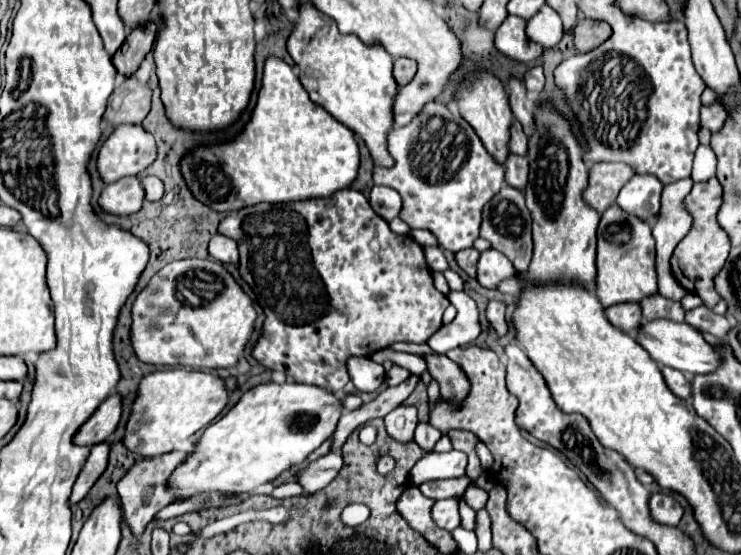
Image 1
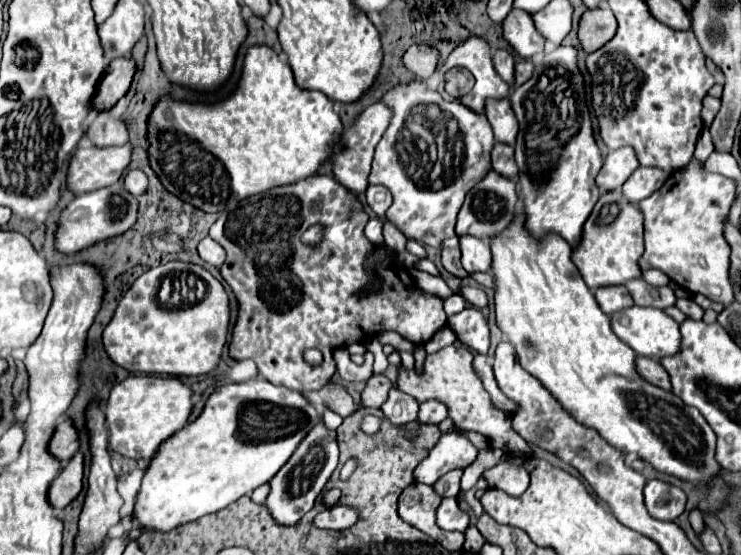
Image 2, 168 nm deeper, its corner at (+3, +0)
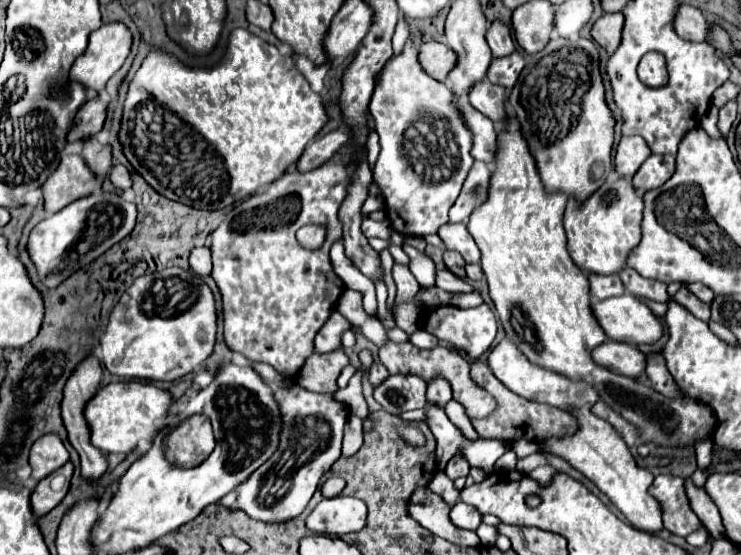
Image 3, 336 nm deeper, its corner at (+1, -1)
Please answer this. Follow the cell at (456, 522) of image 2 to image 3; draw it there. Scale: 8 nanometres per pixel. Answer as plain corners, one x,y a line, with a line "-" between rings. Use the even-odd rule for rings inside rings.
459,501
457,505
451,507
449,517
451,517
451,521
453,521
457,527
469,529
469,531
475,531
475,529
479,527
481,519
483,519
481,513
479,513
475,507
471,507
471,505
463,503
463,501

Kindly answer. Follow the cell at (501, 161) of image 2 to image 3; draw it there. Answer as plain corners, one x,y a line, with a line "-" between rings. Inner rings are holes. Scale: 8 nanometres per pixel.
459,101
459,113
463,113
463,121
467,121
467,129
471,129
471,135
473,135
471,155
477,161
493,165
495,147
497,147
497,133
495,133
493,121
465,101

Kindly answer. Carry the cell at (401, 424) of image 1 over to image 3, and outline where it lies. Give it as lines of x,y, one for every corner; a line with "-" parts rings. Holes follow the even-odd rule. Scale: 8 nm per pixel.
389,375
381,385
377,385
373,397
391,415
399,415
411,409
423,409
427,383
415,375

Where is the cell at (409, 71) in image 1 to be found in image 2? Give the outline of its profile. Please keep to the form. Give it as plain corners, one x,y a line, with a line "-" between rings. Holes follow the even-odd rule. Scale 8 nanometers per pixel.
411,46
403,54
403,66
417,78
427,80
437,66
437,50
427,46

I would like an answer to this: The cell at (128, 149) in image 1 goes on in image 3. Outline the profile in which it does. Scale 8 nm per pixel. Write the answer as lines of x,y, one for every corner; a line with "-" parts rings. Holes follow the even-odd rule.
67,155
61,159
55,173
43,183
45,213
53,215
69,203
87,197
101,187
101,181
89,171
81,155

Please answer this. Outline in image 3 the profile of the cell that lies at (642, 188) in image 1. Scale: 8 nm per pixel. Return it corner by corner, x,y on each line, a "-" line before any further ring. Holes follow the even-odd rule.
651,155
635,173
633,185
635,189
655,189
663,185
675,173
675,155

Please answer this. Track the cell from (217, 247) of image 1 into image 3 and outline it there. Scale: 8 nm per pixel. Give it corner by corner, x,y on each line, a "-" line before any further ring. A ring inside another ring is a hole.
197,247
191,251
189,267
195,275
207,277
211,273
211,251
207,247

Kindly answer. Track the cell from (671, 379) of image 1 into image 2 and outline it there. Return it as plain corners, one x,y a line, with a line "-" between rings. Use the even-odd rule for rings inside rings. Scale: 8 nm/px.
637,356
637,372
651,384
663,388
663,390
671,390
671,380
669,374
665,372
665,368
661,368
659,360
653,358
645,358
645,356

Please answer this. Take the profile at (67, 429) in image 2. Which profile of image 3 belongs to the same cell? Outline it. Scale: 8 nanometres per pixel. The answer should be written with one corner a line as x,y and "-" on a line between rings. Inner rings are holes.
45,435
31,447
29,453
29,465
31,465
31,479
39,481
53,471
57,471
61,465
69,461
69,453
63,447
61,439
57,435

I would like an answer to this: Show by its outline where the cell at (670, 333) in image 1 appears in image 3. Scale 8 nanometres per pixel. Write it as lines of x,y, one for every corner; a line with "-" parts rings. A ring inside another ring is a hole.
633,295
609,297
607,301
595,301
591,307
593,307
593,315
595,315
599,327
605,331
607,339
639,345
639,343
655,343
663,335
663,327
657,321
657,317
653,315
653,311

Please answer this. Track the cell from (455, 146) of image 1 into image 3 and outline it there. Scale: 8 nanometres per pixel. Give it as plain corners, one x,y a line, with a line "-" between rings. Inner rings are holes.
413,37
407,39
403,51
391,57
381,69
379,81
375,85
369,111
375,119
375,131
379,135
381,153
375,163
375,183
381,187
387,205
387,219
393,229
401,235
429,235
449,221
447,213
455,203
461,185
473,165
471,151
471,133
465,129
453,93
433,77
429,77
419,63
419,49
413,47

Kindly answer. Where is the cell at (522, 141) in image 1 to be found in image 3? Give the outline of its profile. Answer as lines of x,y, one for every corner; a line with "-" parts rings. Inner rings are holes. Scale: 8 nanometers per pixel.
483,79
469,89
467,99
477,111
481,111
485,117
489,117
495,125
499,125
505,119
507,97
505,97
505,89
501,85
491,85
491,81

